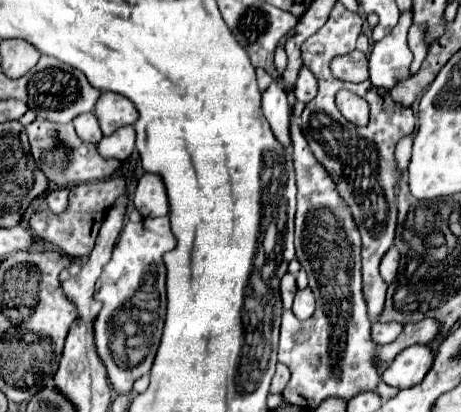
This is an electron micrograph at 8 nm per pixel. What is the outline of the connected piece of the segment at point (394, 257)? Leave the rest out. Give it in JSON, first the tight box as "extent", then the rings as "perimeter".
{"extent":[381,247,399,283],"perimeter":[[[391,247],[381,259],[381,277],[387,283],[391,283],[391,279],[397,275],[397,267],[399,267],[399,251],[397,247]]]}

